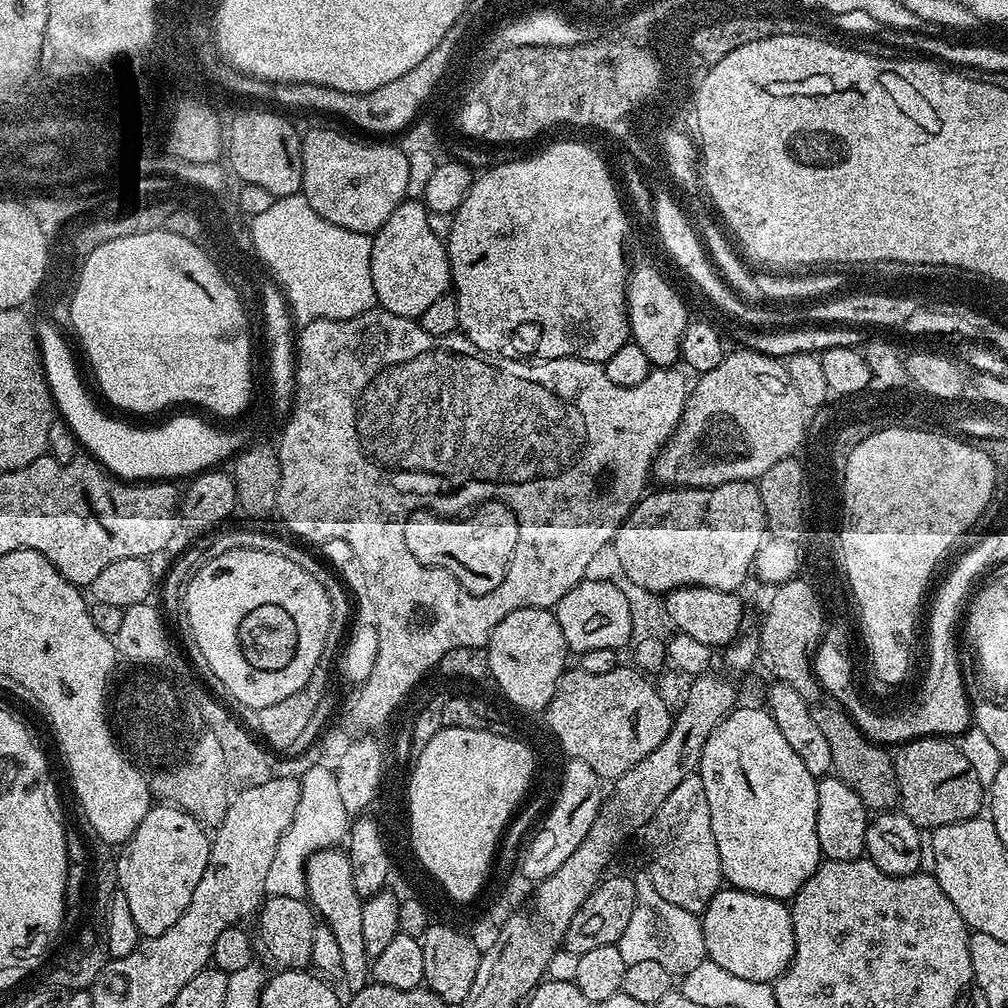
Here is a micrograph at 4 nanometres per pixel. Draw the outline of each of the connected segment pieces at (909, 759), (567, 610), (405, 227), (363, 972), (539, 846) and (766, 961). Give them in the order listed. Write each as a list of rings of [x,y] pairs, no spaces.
[[[939,736],[912,738],[909,744],[901,743],[895,749],[894,763],[900,791],[899,811],[920,829],[941,828],[981,815],[980,807],[986,804],[985,785],[978,782],[978,774],[974,774],[970,762],[966,762],[951,739]]]
[[[581,580],[574,586],[574,590],[562,594],[554,611],[558,626],[562,626],[562,638],[566,638],[569,653],[579,654],[586,650],[610,650],[611,648],[623,650],[628,640],[633,639],[629,603],[626,602],[626,597],[619,586],[608,581]]]
[[[416,198],[405,199],[394,214],[386,218],[384,225],[372,236],[370,250],[370,278],[374,282],[376,304],[383,311],[409,318],[418,318],[435,300],[449,295],[452,282],[452,267],[448,264],[448,250],[445,241],[432,229],[430,213]]]
[[[333,846],[312,853],[306,865],[304,881],[308,887],[306,893],[308,903],[318,913],[322,923],[332,931],[338,947],[342,949],[343,983],[348,983],[349,989],[352,990],[364,987],[370,980],[370,958],[366,954],[366,942],[362,938],[364,900],[354,886],[352,863],[347,851]]]
[[[569,759],[567,763],[564,768],[564,781],[560,784],[560,793],[557,794],[548,817],[544,821],[541,819],[538,827],[531,833],[527,841],[528,849],[518,865],[518,871],[526,874],[529,882],[550,878],[550,874],[554,874],[554,870],[558,870],[558,866],[562,866],[562,862],[566,862],[566,858],[570,858],[570,854],[574,854],[574,850],[582,846],[582,838],[590,834],[590,826],[594,826],[594,818],[600,812],[601,777],[596,776],[594,770],[586,766],[586,762]]]
[[[731,886],[721,887],[702,913],[704,950],[707,959],[737,978],[752,982],[775,982],[788,970],[794,954],[792,910],[785,901]]]

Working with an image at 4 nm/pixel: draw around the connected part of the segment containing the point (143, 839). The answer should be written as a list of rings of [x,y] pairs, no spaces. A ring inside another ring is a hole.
[[[167,802],[149,807],[146,818],[142,818],[138,830],[134,830],[132,837],[119,849],[120,857],[115,857],[114,860],[118,890],[126,894],[130,915],[134,918],[134,926],[138,926],[141,937],[166,934],[166,930],[170,930],[170,926],[174,926],[182,914],[186,914],[194,889],[202,879],[202,870],[206,870],[208,865],[211,849],[209,829],[188,812]]]

